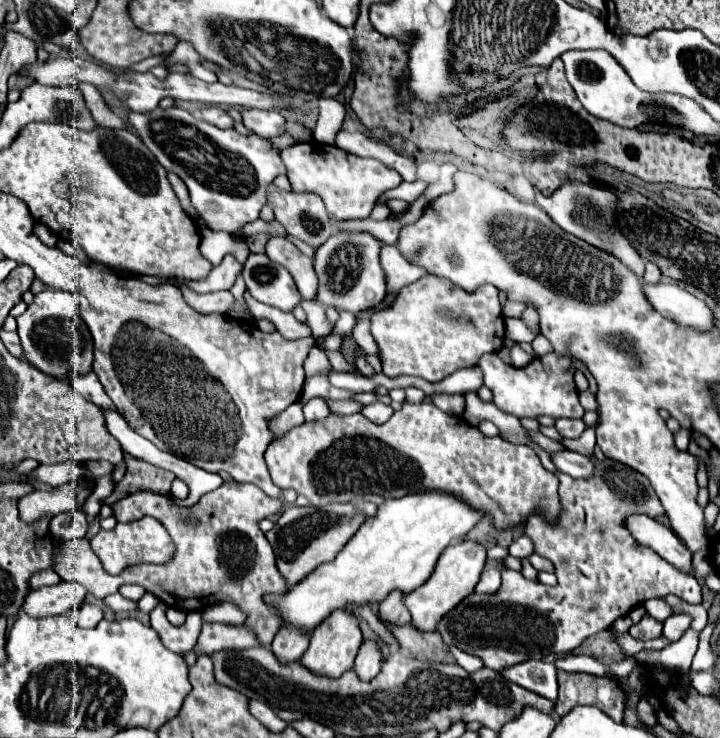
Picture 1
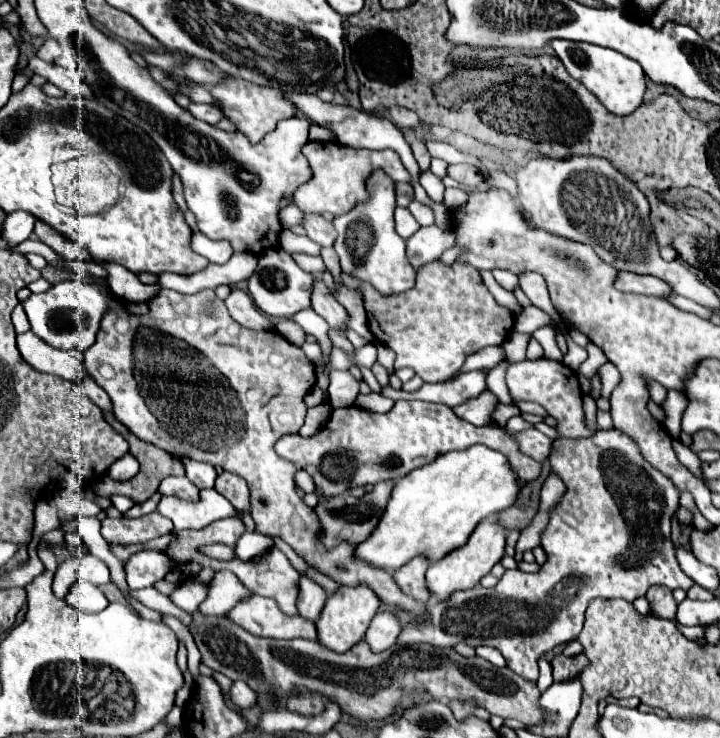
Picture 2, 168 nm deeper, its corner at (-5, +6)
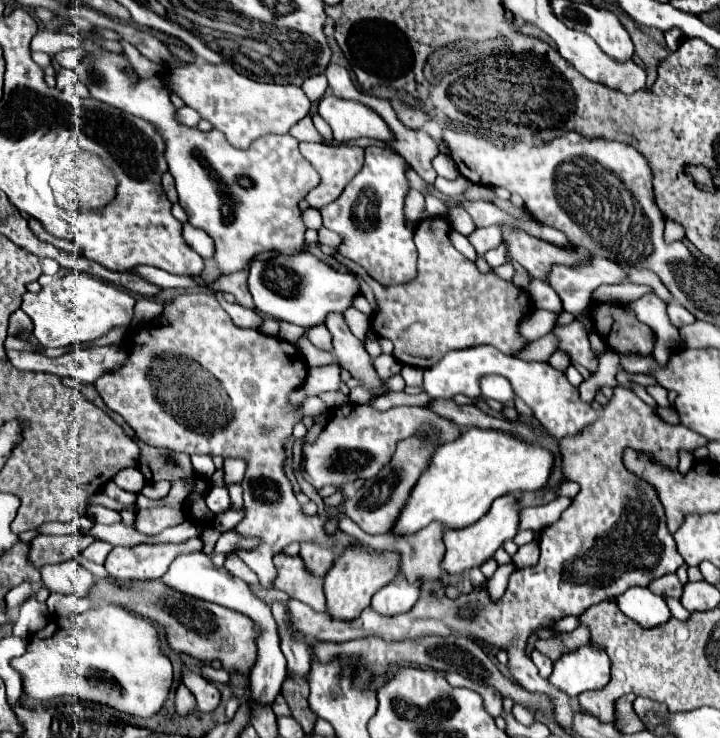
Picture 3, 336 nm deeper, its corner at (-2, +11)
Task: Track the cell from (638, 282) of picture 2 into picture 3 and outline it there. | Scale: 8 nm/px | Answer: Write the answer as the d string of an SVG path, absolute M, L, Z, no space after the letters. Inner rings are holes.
M593 256L591 262L581 268L553 266L549 274L549 284L559 294L563 310L571 312L575 320L585 326L585 330L591 330L593 326L591 320L581 316L587 308L591 292L603 284L621 284L623 280L627 280L627 270L601 256Z

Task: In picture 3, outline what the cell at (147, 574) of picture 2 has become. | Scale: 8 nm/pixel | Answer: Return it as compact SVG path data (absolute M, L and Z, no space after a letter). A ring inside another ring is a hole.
M189 538L181 544L115 546L105 568L117 580L159 580L177 556L199 550L203 550L203 542L199 538Z

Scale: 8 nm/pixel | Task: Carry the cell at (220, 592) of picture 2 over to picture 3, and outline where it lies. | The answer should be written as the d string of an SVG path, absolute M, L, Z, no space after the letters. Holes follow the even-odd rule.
M249 586L251 588L251 592L259 598L259 600L263 600L265 604L273 604L273 602L277 602L277 600L281 600L281 602L285 602L289 596L285 594L285 592L281 592L281 590L277 590L277 588L269 588L269 590L265 590L265 588L259 588L259 586Z

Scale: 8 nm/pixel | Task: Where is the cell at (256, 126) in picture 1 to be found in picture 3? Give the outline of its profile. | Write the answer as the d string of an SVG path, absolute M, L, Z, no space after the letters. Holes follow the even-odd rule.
M195 60L171 70L171 90L183 98L183 102L195 108L205 120L221 130L227 140L237 148L249 148L253 140L267 134L287 134L293 124L307 116L311 102L305 92L297 86L261 84L241 76L229 64L207 64Z

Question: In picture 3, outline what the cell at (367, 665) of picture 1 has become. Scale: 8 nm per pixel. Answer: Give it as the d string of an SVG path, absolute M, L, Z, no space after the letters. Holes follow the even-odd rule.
M405 580L391 582L385 588L381 588L379 594L373 596L371 608L381 616L405 614L419 598L419 588L421 584L407 584Z

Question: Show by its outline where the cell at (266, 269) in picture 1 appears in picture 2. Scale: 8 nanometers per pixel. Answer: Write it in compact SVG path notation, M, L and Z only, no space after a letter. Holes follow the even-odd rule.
M268 249L258 255L258 267L254 275L248 279L248 291L254 297L254 305L258 311L270 315L270 317L286 317L292 319L298 311L310 309L310 295L314 289L316 275L302 271L294 259L282 251L282 249Z

